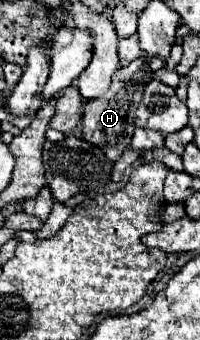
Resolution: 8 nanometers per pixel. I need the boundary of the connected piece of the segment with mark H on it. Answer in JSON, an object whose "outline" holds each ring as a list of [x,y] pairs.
{"outline":[[[141,56],[137,60],[133,60],[129,66],[119,68],[113,74],[113,82],[111,88],[107,90],[107,94],[103,98],[91,100],[83,106],[83,118],[81,118],[81,138],[85,142],[91,142],[93,146],[97,146],[101,152],[105,152],[105,156],[115,162],[125,148],[129,148],[131,136],[135,132],[135,110],[141,102],[143,90],[149,84],[145,80],[145,74],[157,72],[159,68],[163,68],[163,60],[161,58],[149,58],[149,56]]]}

